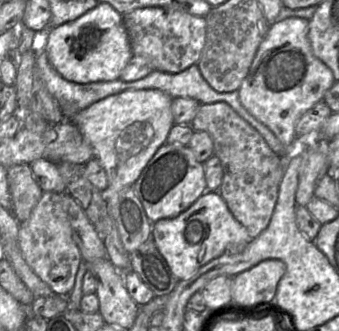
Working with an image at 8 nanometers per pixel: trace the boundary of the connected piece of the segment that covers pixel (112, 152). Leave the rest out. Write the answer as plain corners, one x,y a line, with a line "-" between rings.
156,89
124,91
78,111
71,120
91,145
94,158
107,175
108,185
102,191
102,195
108,213
112,217
112,229
104,237
103,244
107,258
121,272
132,271
131,257
120,240
113,219
113,207
118,201
120,192
133,187
157,150
166,144
168,134
175,125
171,112
172,100
171,96

